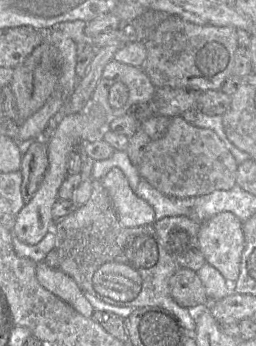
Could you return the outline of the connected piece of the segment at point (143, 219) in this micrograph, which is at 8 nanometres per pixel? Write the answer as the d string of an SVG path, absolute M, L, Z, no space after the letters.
M111 169L102 180L102 185L123 227L154 224L156 219L153 207L131 190L127 178L120 169Z

